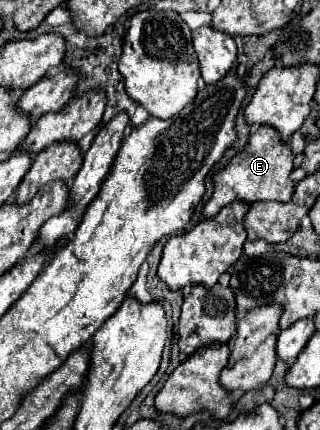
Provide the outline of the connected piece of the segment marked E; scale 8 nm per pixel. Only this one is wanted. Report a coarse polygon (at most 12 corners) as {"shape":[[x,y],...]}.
{"shape":[[262,124],[214,178],[204,218],[234,200],[290,202],[294,154]]}

